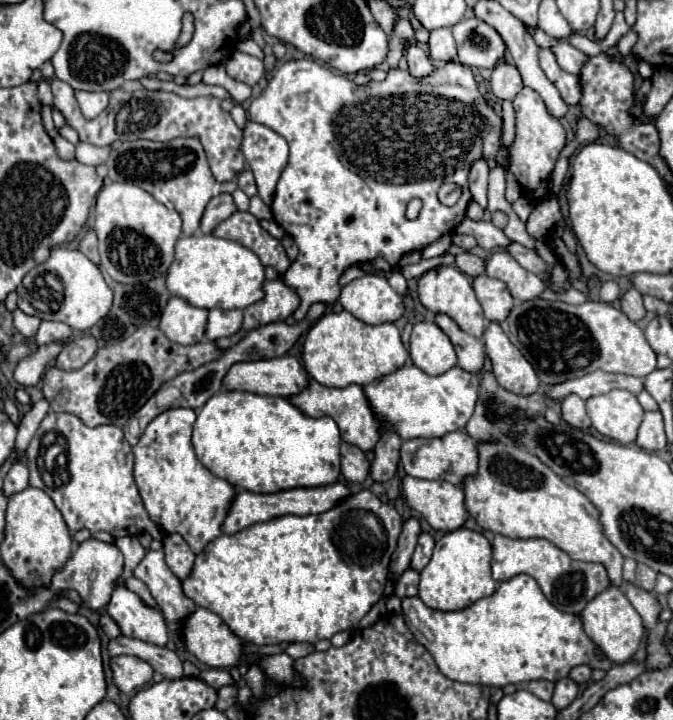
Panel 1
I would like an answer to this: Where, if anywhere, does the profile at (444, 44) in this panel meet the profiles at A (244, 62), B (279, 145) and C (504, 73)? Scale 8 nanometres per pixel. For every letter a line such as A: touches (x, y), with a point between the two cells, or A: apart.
A: apart
B: apart
C: apart

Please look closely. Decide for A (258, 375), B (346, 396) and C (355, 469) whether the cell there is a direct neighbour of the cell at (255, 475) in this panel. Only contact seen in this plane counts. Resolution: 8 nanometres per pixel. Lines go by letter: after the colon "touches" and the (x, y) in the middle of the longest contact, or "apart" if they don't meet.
A: touches (254, 392)
B: touches (317, 418)
C: touches (340, 460)

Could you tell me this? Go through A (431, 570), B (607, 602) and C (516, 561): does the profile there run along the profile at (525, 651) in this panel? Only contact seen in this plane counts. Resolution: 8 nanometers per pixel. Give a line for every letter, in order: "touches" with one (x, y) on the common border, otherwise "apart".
A: touches (460, 608)
B: touches (593, 641)
C: touches (541, 592)

